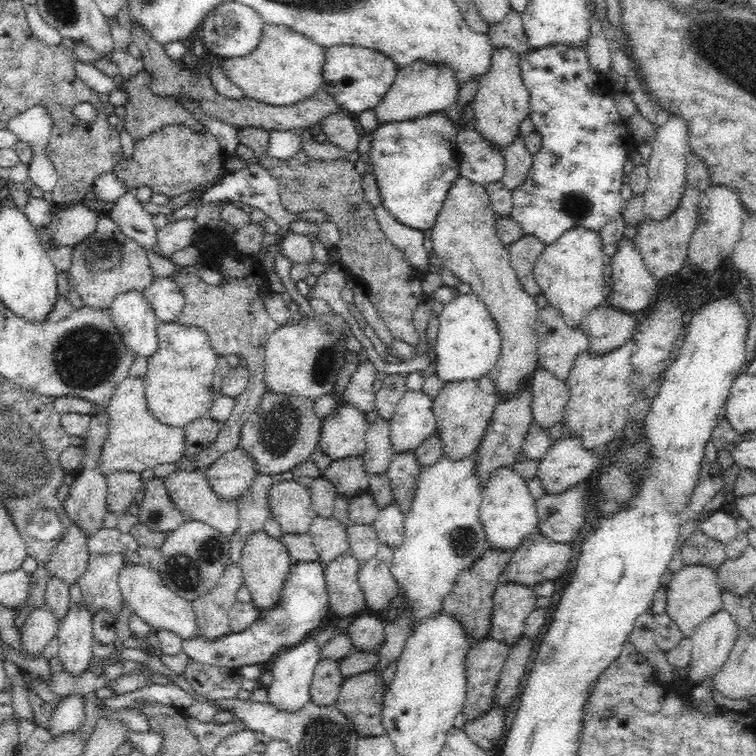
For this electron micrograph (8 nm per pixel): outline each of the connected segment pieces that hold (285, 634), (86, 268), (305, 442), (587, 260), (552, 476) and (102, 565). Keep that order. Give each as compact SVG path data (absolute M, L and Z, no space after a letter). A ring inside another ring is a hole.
M295 561L286 576L280 600L272 610L259 612L257 622L240 633L224 634L216 638L196 637L184 640L181 651L193 662L226 669L239 669L242 665L262 665L284 646L292 648L306 640L308 633L320 626L323 616L330 615L328 587L324 567L320 561Z
M104 213L98 222L95 235L81 241L72 249L71 267L68 270L70 286L78 291L84 305L108 308L120 294L128 290L144 292L156 280L148 256L144 247L125 236L118 224Z
M268 388L264 391L256 412L248 417L240 432L240 448L254 457L259 473L275 475L289 471L310 460L319 449L323 418L316 415L314 403L314 399L304 396L280 394Z
M576 226L564 232L560 238L545 245L535 262L534 279L552 304L572 327L581 323L582 317L592 308L606 304L606 278L604 278L604 242L599 232L584 226Z
M568 435L553 442L538 464L538 477L548 494L562 491L586 481L600 466L602 454L582 445L579 436Z
M125 552L92 553L88 566L76 580L81 588L83 601L92 612L108 607L118 615L121 606L121 590L118 586L118 572L124 565Z

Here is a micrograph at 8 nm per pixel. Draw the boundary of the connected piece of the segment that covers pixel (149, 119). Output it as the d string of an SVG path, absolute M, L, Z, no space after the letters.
M144 69L134 74L133 77L124 79L121 83L122 90L126 91L130 97L126 104L126 116L124 120L125 131L130 134L133 142L141 141L146 138L151 132L164 125L173 125L176 123L186 123L194 129L206 129L202 126L186 109L174 99L172 95L162 96L150 89L152 82L152 73Z

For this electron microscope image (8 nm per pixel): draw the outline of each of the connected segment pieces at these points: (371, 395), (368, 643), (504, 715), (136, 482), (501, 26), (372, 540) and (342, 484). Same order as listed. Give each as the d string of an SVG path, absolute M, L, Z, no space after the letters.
M369 357L360 360L348 386L343 390L344 403L350 403L365 413L374 409L376 404L374 380L378 373L378 368Z
M366 610L355 616L346 634L351 637L355 649L376 652L385 642L385 623L381 614Z
M494 707L491 712L480 716L480 718L467 721L463 726L468 737L485 751L496 747L498 741L504 734L504 728L508 727L510 715L502 707Z
M115 470L106 475L108 481L108 510L120 517L135 509L136 492L143 488L140 473L125 470Z
M512 8L502 22L491 23L487 33L493 47L510 47L522 57L531 51L521 14Z
M354 522L347 527L348 542L350 548L348 552L362 564L369 558L372 558L379 548L378 533L373 523L356 523Z
M363 455L333 460L324 477L336 485L338 494L353 497L359 490L368 489L370 475L364 469Z

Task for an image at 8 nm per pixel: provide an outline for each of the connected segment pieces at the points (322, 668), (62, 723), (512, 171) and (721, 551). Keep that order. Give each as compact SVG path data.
M323 658L313 677L310 700L319 706L335 704L345 680L339 662Z
M78 696L64 697L58 710L53 712L50 734L58 736L62 733L74 732L84 724L84 698Z
M519 134L502 150L506 171L501 182L508 190L514 191L526 180L526 175L532 168L533 155L528 151L524 137Z
M698 525L682 546L682 561L687 564L706 564L717 567L727 559L725 544L704 533Z

